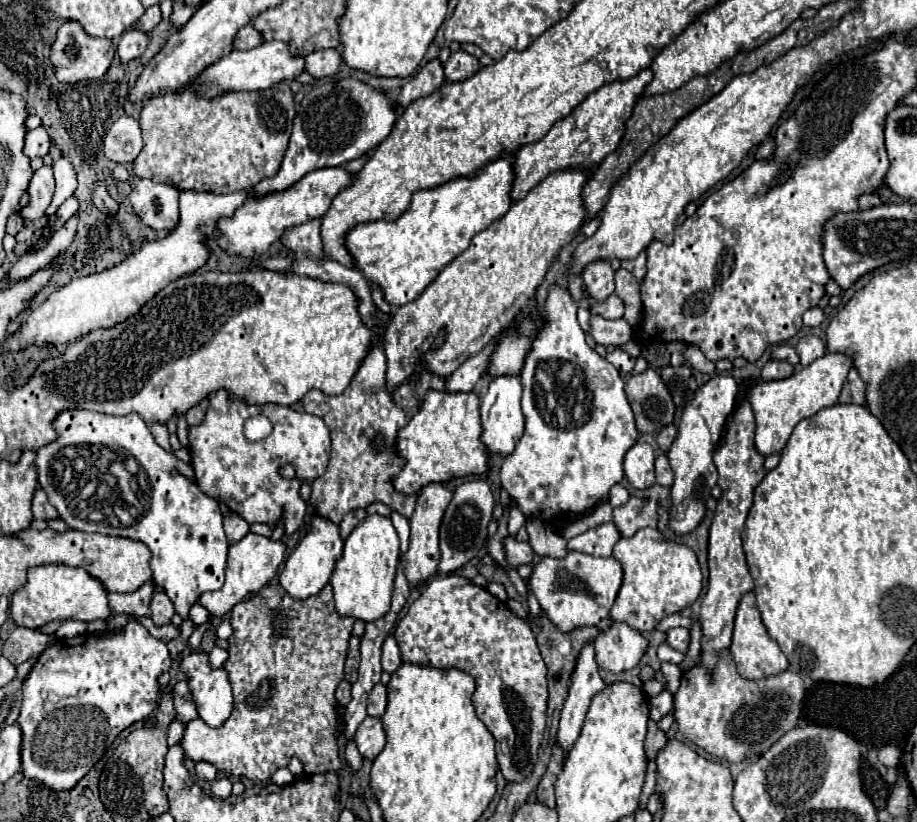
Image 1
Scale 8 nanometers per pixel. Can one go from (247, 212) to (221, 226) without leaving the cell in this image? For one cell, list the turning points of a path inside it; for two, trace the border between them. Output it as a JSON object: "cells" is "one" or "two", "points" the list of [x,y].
{"cells":"one","points":[[238,224]]}

